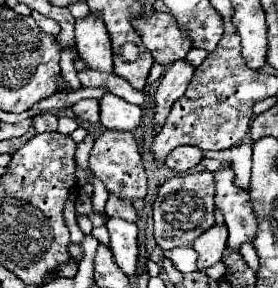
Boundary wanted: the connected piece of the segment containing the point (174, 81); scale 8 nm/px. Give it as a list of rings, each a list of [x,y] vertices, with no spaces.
[[[177,61],[177,65],[171,65],[167,73],[161,79],[161,85],[155,93],[155,111],[153,111],[153,131],[159,133],[161,127],[167,121],[167,115],[171,111],[171,105],[185,93],[191,77],[195,73],[195,67],[191,67],[187,61]]]

